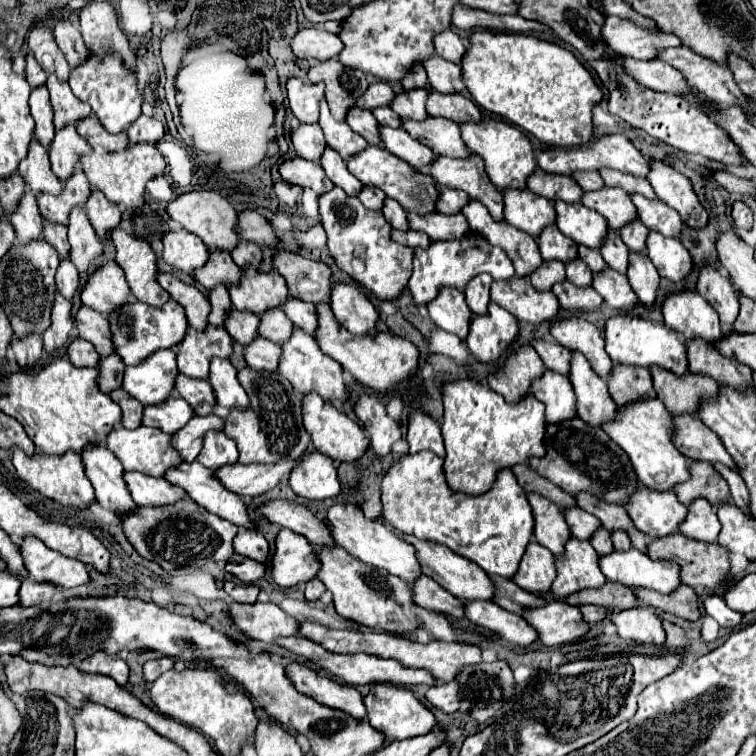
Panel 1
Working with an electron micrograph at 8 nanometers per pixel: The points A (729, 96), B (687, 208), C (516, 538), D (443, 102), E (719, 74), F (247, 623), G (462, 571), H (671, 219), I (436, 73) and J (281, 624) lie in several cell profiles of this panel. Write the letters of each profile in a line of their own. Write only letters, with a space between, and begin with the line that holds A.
A E
B
C
D
F J
G
H
I

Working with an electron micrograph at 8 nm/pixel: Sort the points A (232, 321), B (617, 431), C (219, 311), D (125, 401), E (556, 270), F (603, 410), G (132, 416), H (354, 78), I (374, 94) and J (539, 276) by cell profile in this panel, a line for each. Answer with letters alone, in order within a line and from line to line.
A
B
C
D G
E J
F
H
I

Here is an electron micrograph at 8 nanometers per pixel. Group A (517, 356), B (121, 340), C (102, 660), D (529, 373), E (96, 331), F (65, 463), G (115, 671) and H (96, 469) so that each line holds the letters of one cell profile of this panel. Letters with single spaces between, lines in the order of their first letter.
A D
B
C G
E
F
H

